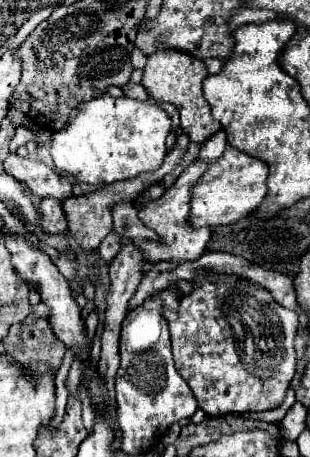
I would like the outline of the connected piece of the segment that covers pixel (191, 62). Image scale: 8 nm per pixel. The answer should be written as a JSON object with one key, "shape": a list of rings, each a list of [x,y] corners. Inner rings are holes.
{"shape":[[[159,50],[147,58],[147,66],[145,66],[143,80],[141,80],[147,94],[155,102],[169,102],[179,110],[181,132],[187,134],[189,140],[195,144],[203,144],[207,138],[211,138],[215,132],[221,130],[221,124],[211,118],[209,104],[203,98],[201,84],[205,78],[207,78],[207,68],[201,60],[185,52],[177,52],[177,50]]]}

